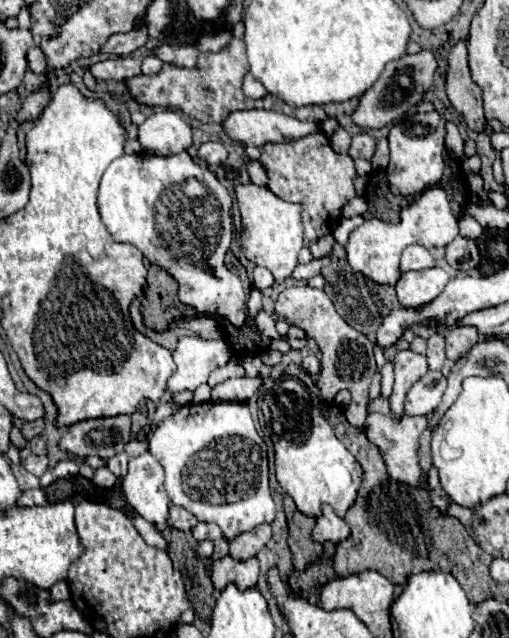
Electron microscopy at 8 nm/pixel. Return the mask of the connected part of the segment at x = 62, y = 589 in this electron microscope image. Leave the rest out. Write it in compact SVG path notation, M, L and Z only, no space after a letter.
M56 582L52 588L50 588L50 594L52 594L52 600L68 600L70 598L70 588L68 588L68 582Z

